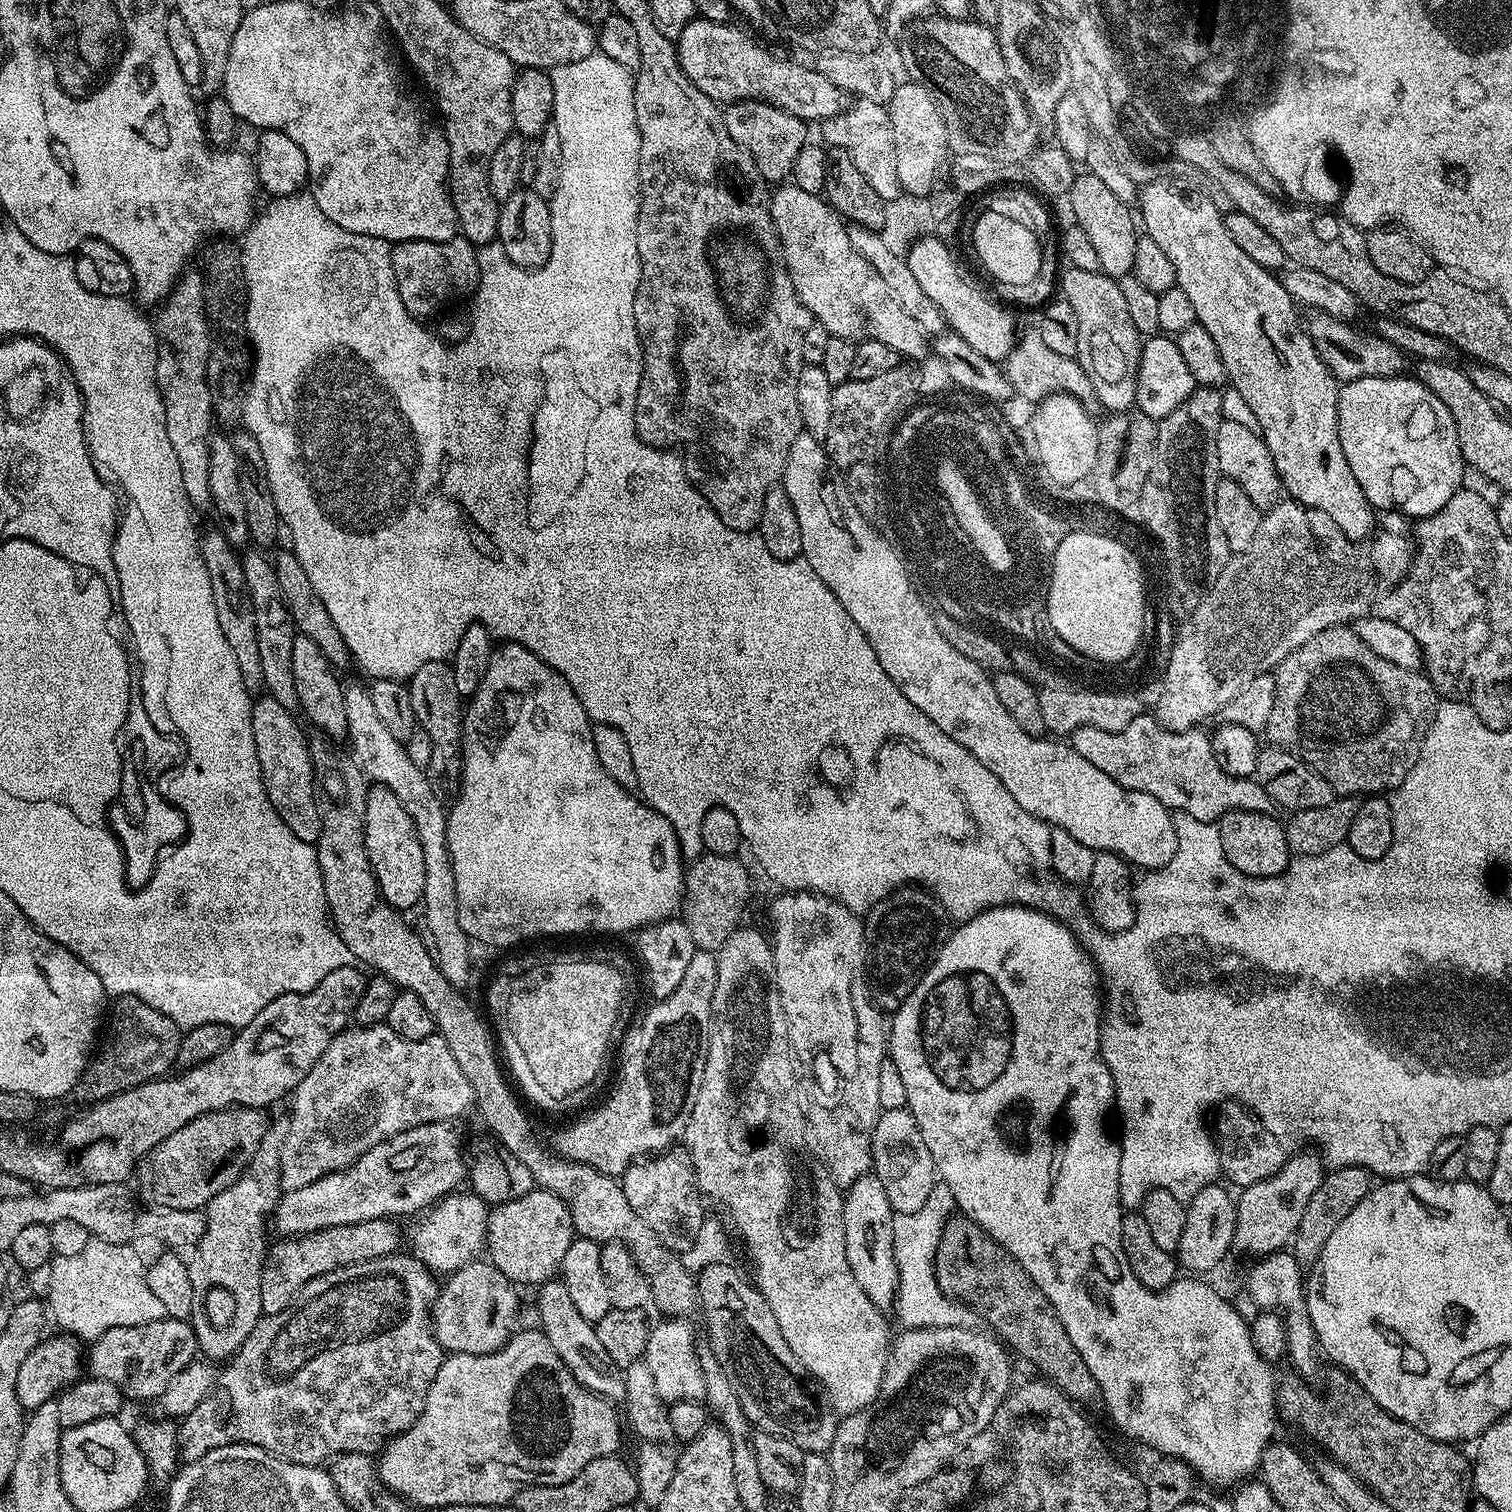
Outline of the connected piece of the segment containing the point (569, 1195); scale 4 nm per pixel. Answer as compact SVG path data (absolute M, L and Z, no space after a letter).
M323 735L311 737L312 771L320 799L320 837L315 846L318 866L322 870L322 886L326 890L328 914L332 917L333 928L342 942L346 942L346 950L350 950L353 961L359 962L365 969L373 968L373 973L392 981L397 989L418 994L418 998L426 1002L426 1010L430 1010L435 1031L444 1037L450 1046L450 1054L454 1054L454 1062L458 1062L462 1074L466 1074L470 1082L475 1111L480 1111L485 1126L504 1143L501 1144L503 1151L512 1152L519 1158L543 1191L553 1192L564 1200L570 1210L575 1235L601 1245L613 1242L626 1245L650 1282L652 1304L660 1307L665 1317L691 1317L691 1312L695 1313L698 1308L696 1276L688 1273L687 1266L680 1261L683 1259L671 1252L660 1236L654 1234L654 1230L650 1230L650 1226L646 1226L646 1222L642 1222L634 1210L630 1210L623 1183L617 1177L602 1174L588 1164L563 1159L549 1149L548 1153L536 1141L524 1117L524 1108L519 1098L512 1093L513 1085L502 1067L498 1044L489 1021L483 1016L484 1021L479 1010L464 997L465 993L455 988L442 974L442 970L438 970L436 957L425 937L420 937L400 917L403 915L382 898L364 845L364 807L369 781L351 755L343 756L332 748L323 748L324 743L326 740Z

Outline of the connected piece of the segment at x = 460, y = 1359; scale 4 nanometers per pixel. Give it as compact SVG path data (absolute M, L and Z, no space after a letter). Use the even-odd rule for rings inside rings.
M517 1331L496 1352L475 1356L474 1354L462 1354L454 1352L445 1355L438 1374L434 1374L434 1382L430 1382L430 1390L426 1394L426 1402L422 1414L404 1433L398 1433L383 1445L378 1456L378 1467L380 1470L380 1481L396 1495L404 1497L409 1505L417 1504L420 1508L436 1508L443 1510L451 1504L465 1504L466 1506L508 1506L515 1501L519 1492L530 1486L558 1486L562 1482L570 1482L594 1458L603 1456L615 1456L620 1446L620 1424L622 1428L622 1416L619 1411L611 1408L609 1401L603 1396L598 1396L588 1388L582 1387L570 1374L570 1370L558 1358L554 1346L545 1338L543 1332Z

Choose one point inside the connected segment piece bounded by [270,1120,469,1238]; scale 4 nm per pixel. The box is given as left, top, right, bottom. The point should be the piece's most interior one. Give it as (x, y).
(409, 1173)

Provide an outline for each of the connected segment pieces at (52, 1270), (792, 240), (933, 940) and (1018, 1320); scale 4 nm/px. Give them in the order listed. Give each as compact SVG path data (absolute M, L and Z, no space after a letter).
M99 1238L89 1239L86 1250L74 1258L53 1255L46 1269L48 1300L46 1308L56 1319L57 1329L81 1341L96 1340L106 1330L118 1326L138 1326L165 1319L162 1302L148 1285L146 1260L132 1249L131 1243L111 1244Z
M784 182L771 193L768 209L772 215L772 224L776 227L776 237L780 239L780 250L784 254L784 264L788 268L790 282L794 286L797 298L812 314L815 323L826 326L831 336L853 342L886 342L886 346L894 346L894 350L898 350L901 357L911 361L920 359L926 348L926 333L918 326L918 322L914 322L914 318L910 318L910 314L906 314L906 310L902 310L902 306L898 306L886 282L878 278L878 270L874 270L870 262L866 262L866 258L862 258L862 254L858 254L858 250L852 248L845 221L823 195L806 194L806 190L802 190L797 184Z
M905 886L867 912L864 943L870 957L870 980L874 985L875 1003L885 1013L895 1013L902 1002L906 1002L914 986L924 977L924 971L936 959L941 941L949 932L950 924L943 906L931 892L919 886Z
M955 1215L944 1220L942 1238L936 1251L936 1281L941 1290L952 1299L974 1309L980 1315L981 1321L985 1325L989 1324L987 1327L1017 1357L1020 1355L1022 1359L1029 1360L1040 1371L1037 1373L1060 1388L1069 1400L1081 1402L1080 1400L1097 1399L1100 1396L1100 1388L1094 1382L1094 1374L1090 1374L1090 1370L1086 1370L1086 1362L1082 1362L1082 1354L1078 1354L1078 1350L1074 1350L1074 1342L1070 1342L1070 1334L1066 1334L1066 1326L1062 1326L1050 1298L1046 1298L1046 1294L1042 1294L1042 1290L1038 1290L1038 1286L1032 1281L1030 1274L1026 1274L1026 1270L1022 1270L1019 1262L1001 1244L986 1236L984 1231L967 1216Z

